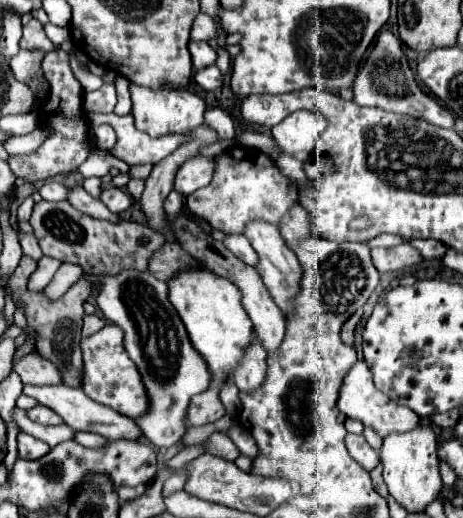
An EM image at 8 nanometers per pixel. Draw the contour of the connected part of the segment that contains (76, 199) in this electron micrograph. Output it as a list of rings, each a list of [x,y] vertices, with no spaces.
[[[79,184],[67,188],[67,202],[73,204],[75,208],[79,208],[83,214],[89,214],[89,216],[93,216],[93,218],[111,220],[111,222],[117,222],[117,220],[119,220],[119,216],[115,216],[113,212],[109,212],[107,206],[105,206],[101,200],[93,198],[91,194],[87,194],[87,192],[83,190],[83,186],[79,186]]]

